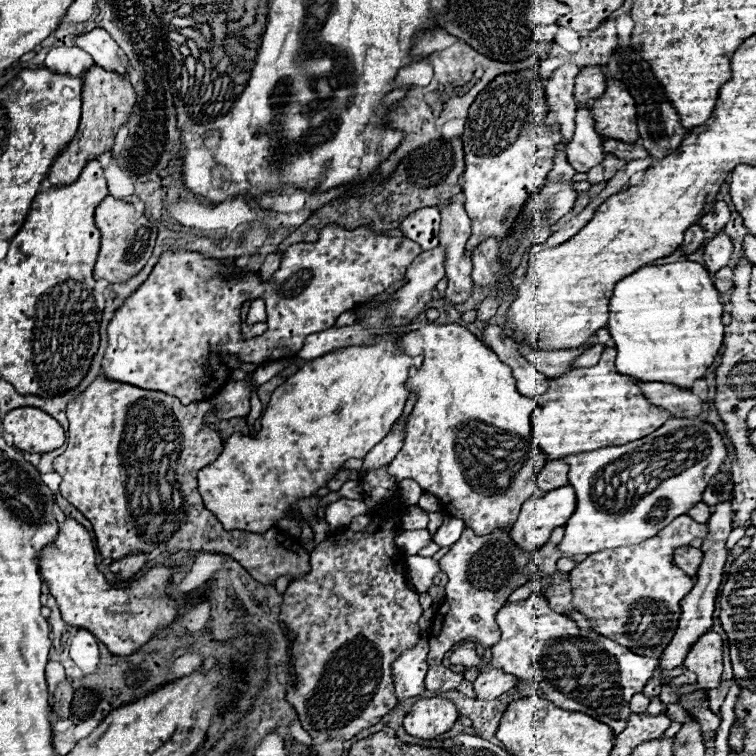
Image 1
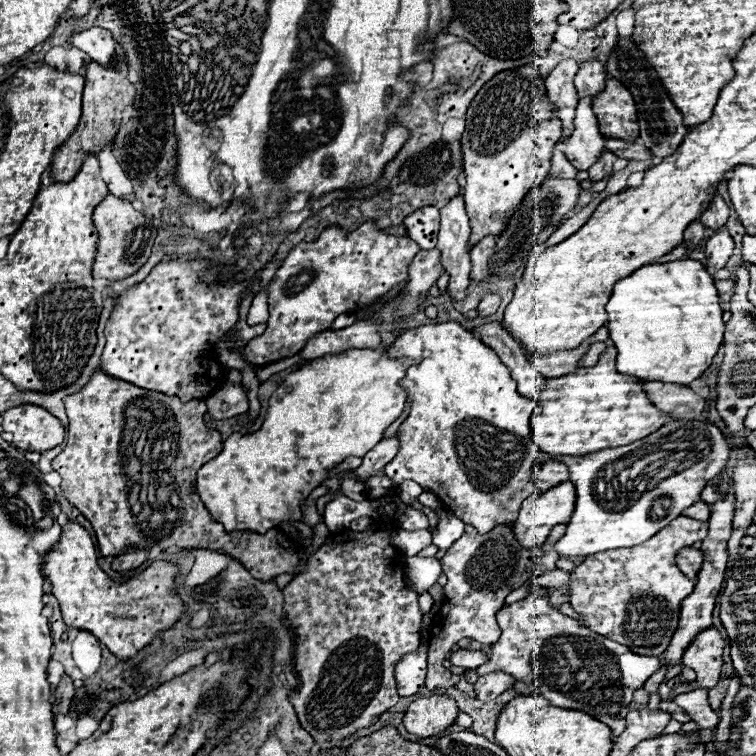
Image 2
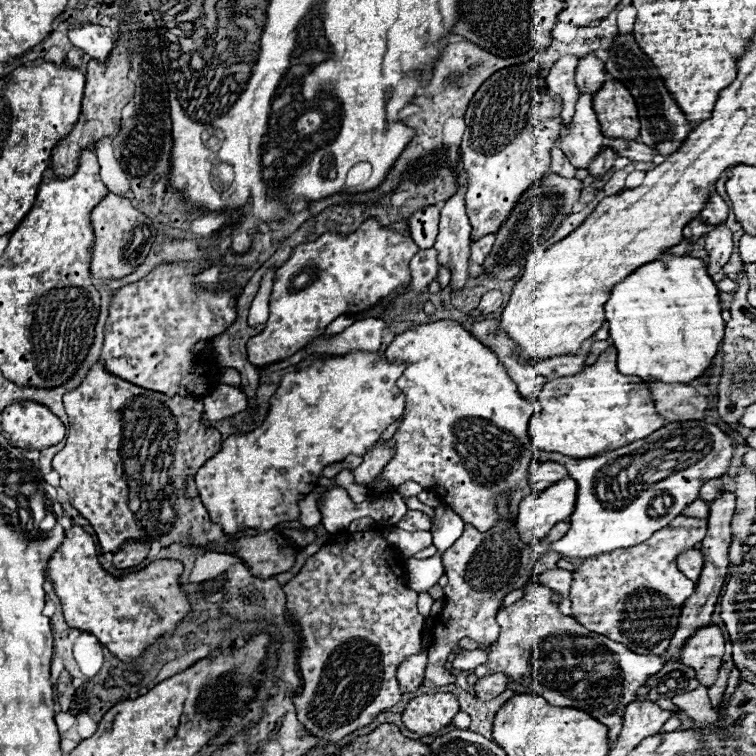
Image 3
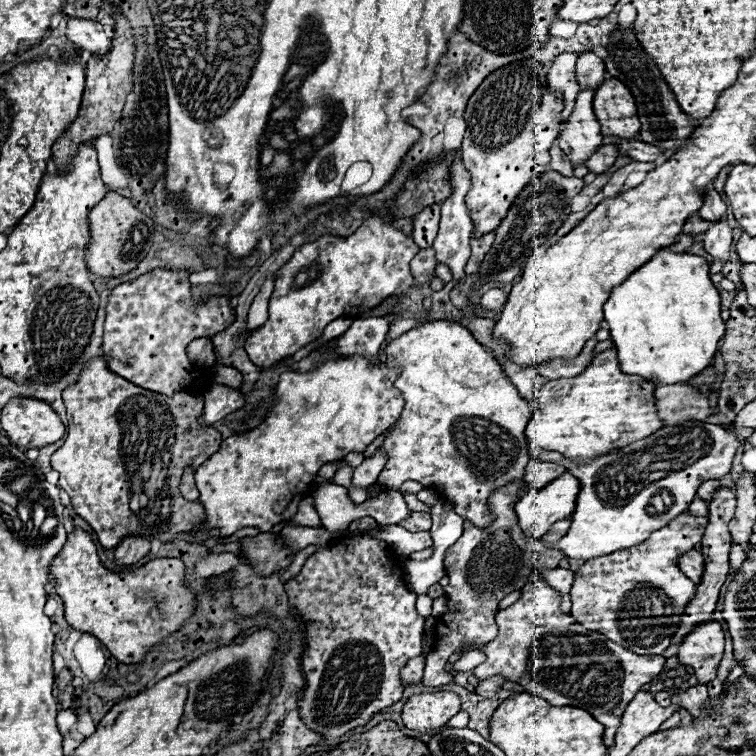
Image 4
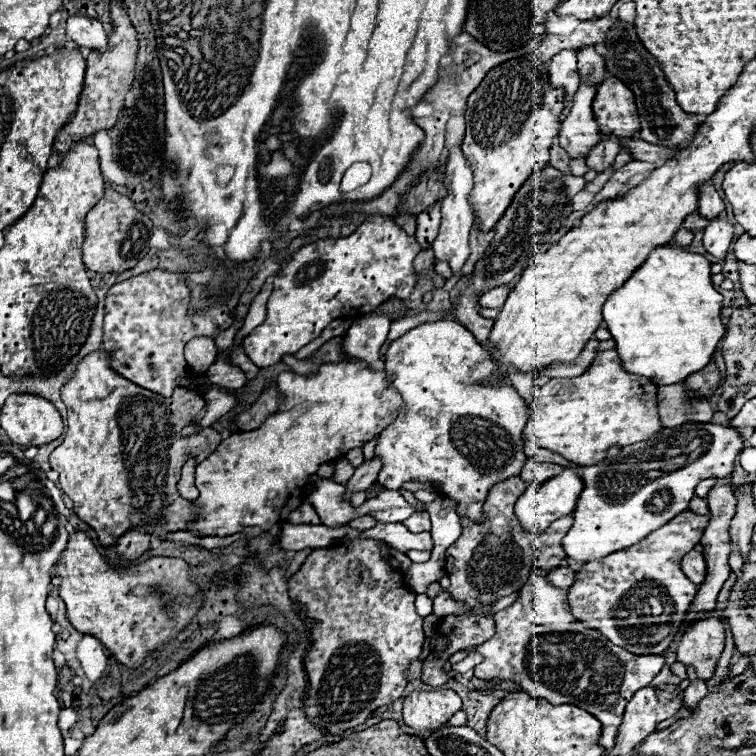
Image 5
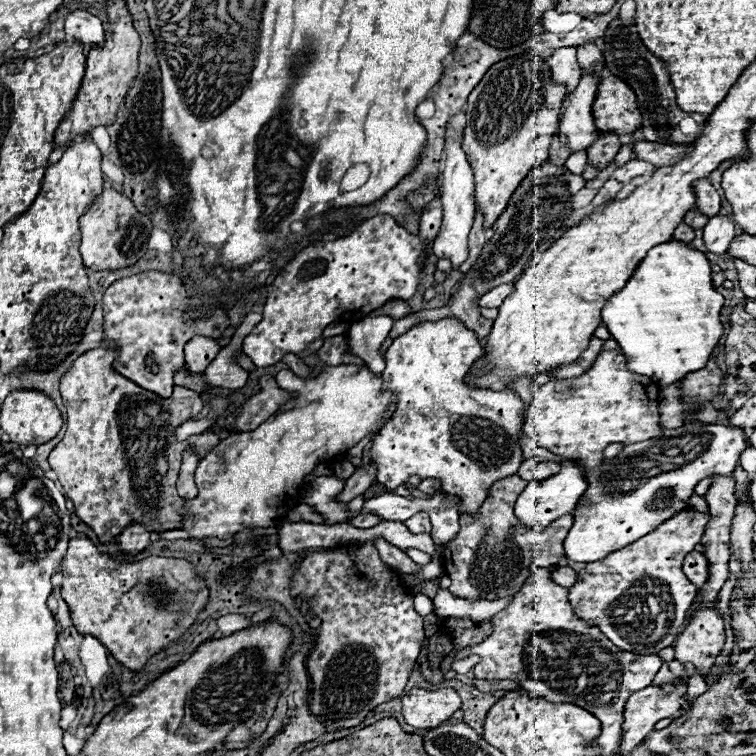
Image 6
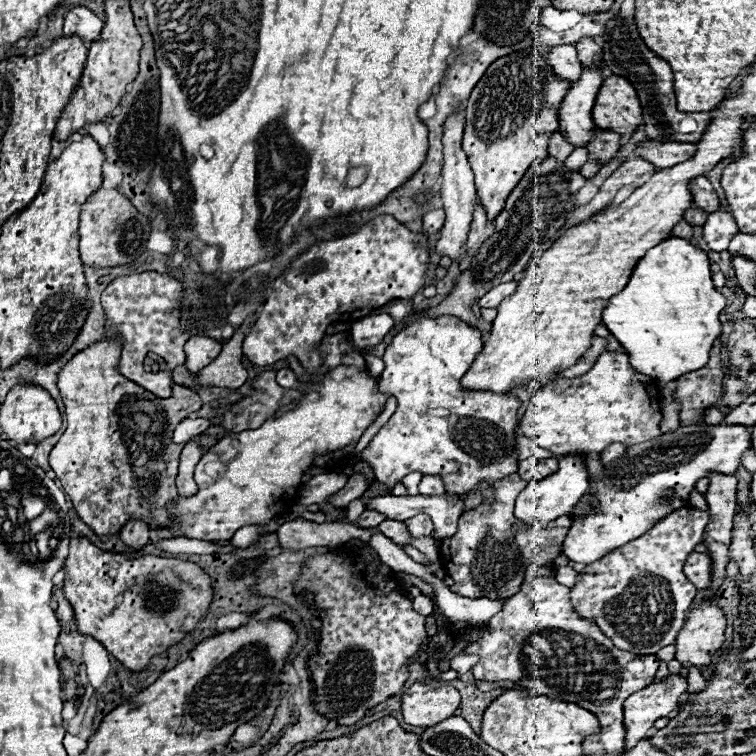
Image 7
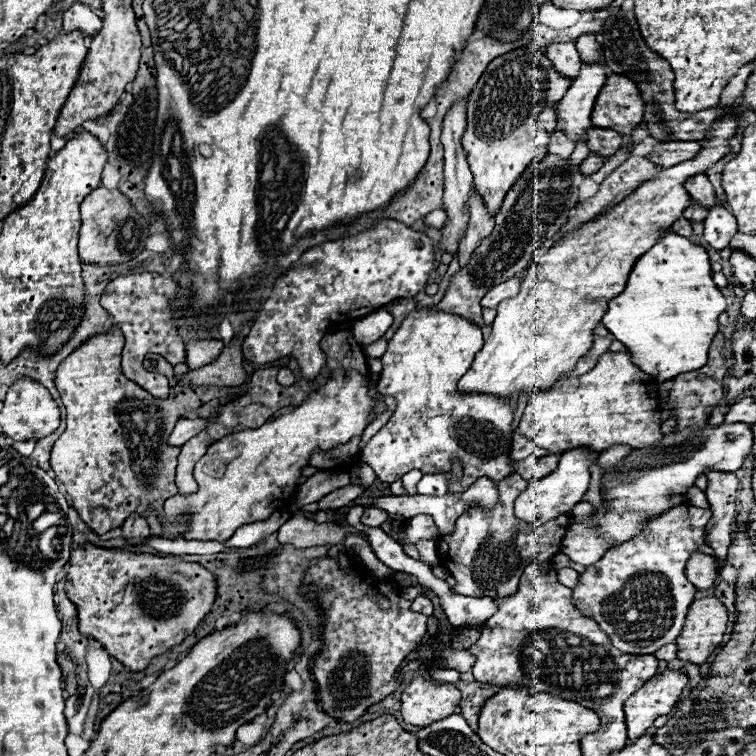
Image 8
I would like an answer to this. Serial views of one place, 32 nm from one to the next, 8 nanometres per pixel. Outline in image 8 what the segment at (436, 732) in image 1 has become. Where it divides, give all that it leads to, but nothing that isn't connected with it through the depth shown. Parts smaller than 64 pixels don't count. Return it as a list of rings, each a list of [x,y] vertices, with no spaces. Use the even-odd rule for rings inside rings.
[[[416,674],[402,692],[402,718],[406,724],[424,728],[454,714],[460,690],[454,684],[436,686],[424,674]]]

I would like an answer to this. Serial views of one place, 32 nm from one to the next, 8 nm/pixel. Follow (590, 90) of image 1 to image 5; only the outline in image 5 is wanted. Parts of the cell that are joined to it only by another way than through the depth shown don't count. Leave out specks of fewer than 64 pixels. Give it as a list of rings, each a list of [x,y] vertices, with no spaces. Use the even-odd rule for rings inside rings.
[[[594,46],[578,50],[578,72],[582,80],[600,84],[604,80],[604,58],[596,52]]]

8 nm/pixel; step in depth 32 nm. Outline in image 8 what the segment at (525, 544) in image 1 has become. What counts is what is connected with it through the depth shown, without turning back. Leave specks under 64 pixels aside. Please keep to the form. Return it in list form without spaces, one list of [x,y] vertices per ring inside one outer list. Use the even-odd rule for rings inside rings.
[[[572,448],[568,452],[562,452],[556,470],[548,476],[530,482],[528,490],[520,494],[520,498],[516,500],[516,516],[532,524],[544,524],[552,518],[562,516],[564,512],[570,512],[586,494],[590,486],[590,466],[596,462],[598,452],[592,452],[588,448]]]

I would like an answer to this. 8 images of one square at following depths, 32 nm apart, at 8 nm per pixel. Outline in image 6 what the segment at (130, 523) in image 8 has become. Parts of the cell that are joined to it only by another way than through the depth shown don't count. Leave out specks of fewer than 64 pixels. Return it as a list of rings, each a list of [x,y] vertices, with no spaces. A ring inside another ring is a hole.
[[[130,524],[128,528],[124,528],[124,532],[118,536],[118,540],[120,540],[122,554],[134,556],[150,544],[150,532],[142,524]]]

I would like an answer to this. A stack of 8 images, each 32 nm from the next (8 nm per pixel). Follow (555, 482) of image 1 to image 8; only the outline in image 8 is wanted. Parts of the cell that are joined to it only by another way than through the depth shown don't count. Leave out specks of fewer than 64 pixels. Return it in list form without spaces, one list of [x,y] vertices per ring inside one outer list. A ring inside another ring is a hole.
[[[560,454],[528,456],[526,460],[516,462],[516,472],[518,472],[518,474],[524,478],[524,480],[532,482],[532,480],[536,480],[536,478],[540,478],[540,476],[550,474],[550,472],[556,468],[558,458],[560,458]]]

